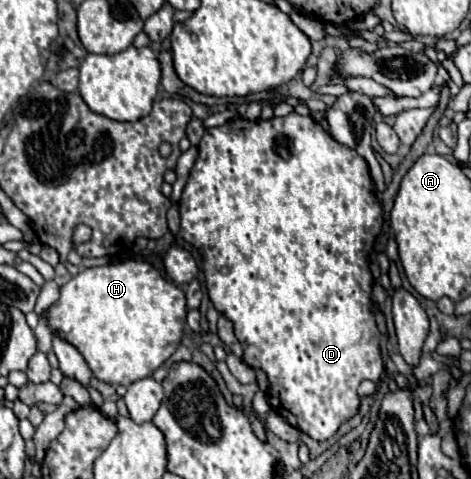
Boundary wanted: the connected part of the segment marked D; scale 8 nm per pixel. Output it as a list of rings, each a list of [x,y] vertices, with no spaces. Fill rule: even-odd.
[[[296,112],[284,118],[270,120],[246,120],[234,118],[222,126],[208,128],[198,144],[198,160],[190,170],[190,178],[184,186],[180,198],[180,236],[198,248],[202,256],[202,268],[206,276],[208,296],[214,308],[234,322],[234,332],[244,348],[244,362],[252,368],[262,368],[270,380],[268,402],[270,406],[288,420],[294,428],[306,432],[314,440],[330,438],[342,422],[352,418],[358,412],[358,384],[362,380],[378,382],[384,372],[384,362],[380,354],[380,338],[372,312],[370,292],[372,292],[372,274],[368,268],[368,254],[372,244],[382,228],[382,208],[376,196],[372,194],[370,170],[362,156],[356,150],[348,150],[348,146],[340,146],[312,116],[300,116]]]

